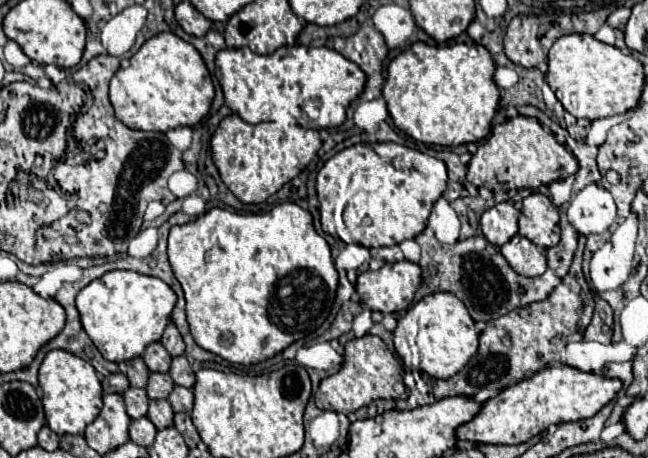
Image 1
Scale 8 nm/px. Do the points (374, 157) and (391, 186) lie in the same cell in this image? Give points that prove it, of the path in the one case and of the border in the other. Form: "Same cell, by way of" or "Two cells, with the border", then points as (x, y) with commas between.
Same cell, by way of (383, 172)

